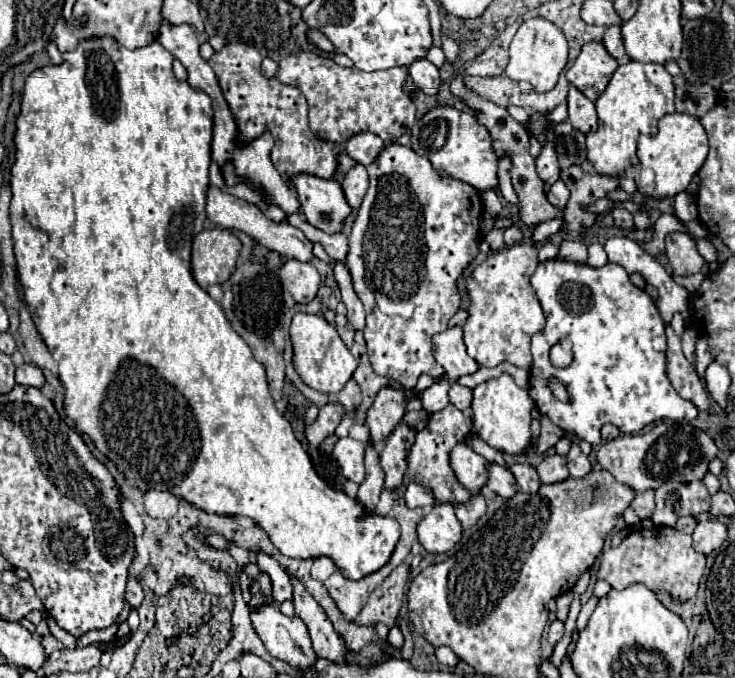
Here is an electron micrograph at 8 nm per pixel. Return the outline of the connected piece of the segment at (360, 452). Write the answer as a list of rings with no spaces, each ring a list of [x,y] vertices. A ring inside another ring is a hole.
[[[345,437],[345,439],[339,439],[335,443],[335,449],[333,449],[333,455],[337,457],[339,461],[339,467],[341,467],[341,473],[355,481],[355,483],[363,483],[365,481],[365,465],[363,465],[363,457],[365,457],[365,445],[351,439],[351,437]]]

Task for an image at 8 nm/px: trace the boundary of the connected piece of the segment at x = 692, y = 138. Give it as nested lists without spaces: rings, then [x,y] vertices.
[[[671,113],[659,119],[657,123],[657,133],[655,135],[641,135],[639,143],[637,143],[637,159],[639,163],[633,165],[633,179],[637,183],[637,191],[643,193],[649,199],[667,199],[667,197],[675,197],[677,193],[685,191],[693,179],[693,175],[699,171],[699,167],[703,165],[705,157],[709,151],[709,143],[707,143],[707,135],[703,125],[699,123],[697,117],[693,115],[683,115],[683,113]]]

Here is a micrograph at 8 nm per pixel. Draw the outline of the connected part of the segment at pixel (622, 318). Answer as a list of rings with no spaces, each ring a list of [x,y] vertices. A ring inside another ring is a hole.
[[[551,259],[537,265],[531,285],[539,297],[547,323],[543,331],[533,335],[531,339],[531,379],[529,379],[529,395],[535,401],[541,415],[547,415],[557,427],[565,433],[573,433],[579,439],[585,439],[591,445],[601,443],[601,427],[605,423],[613,423],[619,427],[621,433],[637,433],[645,425],[657,419],[673,419],[673,421],[693,421],[697,417],[697,407],[679,397],[673,389],[671,381],[667,379],[667,365],[665,365],[665,323],[653,303],[653,299],[639,287],[629,281],[629,275],[623,267],[615,263],[607,263],[605,267],[589,267],[585,263],[573,263],[565,259]],[[571,341],[573,343],[573,361],[569,367],[555,367],[549,359],[549,351],[553,345]],[[549,377],[557,377],[567,393],[569,401],[561,403],[555,399],[551,389],[547,387]]]

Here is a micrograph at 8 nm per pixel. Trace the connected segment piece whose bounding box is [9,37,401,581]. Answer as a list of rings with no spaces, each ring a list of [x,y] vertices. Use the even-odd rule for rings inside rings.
[[[91,37],[81,41],[75,51],[63,53],[61,65],[49,63],[25,79],[21,111],[15,121],[17,131],[13,141],[17,151],[15,163],[11,167],[13,199],[9,207],[9,219],[13,227],[17,273],[23,285],[27,309],[37,327],[37,333],[59,365],[61,383],[65,387],[67,415],[93,439],[101,453],[105,453],[123,469],[125,479],[131,485],[139,487],[141,491],[169,491],[207,513],[251,517],[283,555],[297,559],[315,559],[325,555],[335,561],[347,579],[359,581],[379,571],[391,559],[391,553],[401,535],[399,523],[391,517],[363,509],[357,499],[349,497],[341,489],[327,485],[327,481],[317,475],[307,451],[295,439],[289,421],[273,405],[265,367],[255,361],[247,343],[231,329],[219,303],[213,301],[191,275],[191,241],[203,229],[203,221],[207,217],[205,205],[211,165],[213,107],[207,93],[193,89],[189,83],[179,81],[173,75],[171,63],[173,55],[167,53],[157,41],[129,51],[113,37]]]

